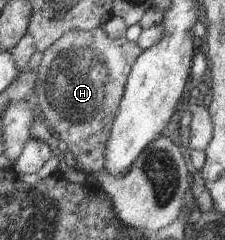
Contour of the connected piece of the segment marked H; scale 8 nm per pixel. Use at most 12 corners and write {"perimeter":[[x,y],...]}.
{"perimeter":[[68,31],[36,71],[42,122],[94,175],[143,53]]}

